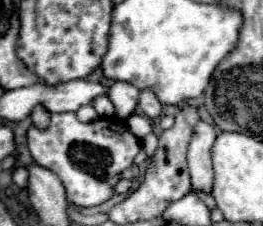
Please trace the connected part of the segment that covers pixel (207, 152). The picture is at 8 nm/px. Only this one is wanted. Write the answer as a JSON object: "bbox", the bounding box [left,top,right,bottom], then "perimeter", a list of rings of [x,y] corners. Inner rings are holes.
{"bbox":[187,122,217,194],"perimeter":[[[199,122],[193,130],[193,138],[187,152],[189,172],[191,172],[191,186],[193,190],[211,194],[213,190],[213,162],[211,162],[211,148],[215,144],[217,132],[211,124]]]}

